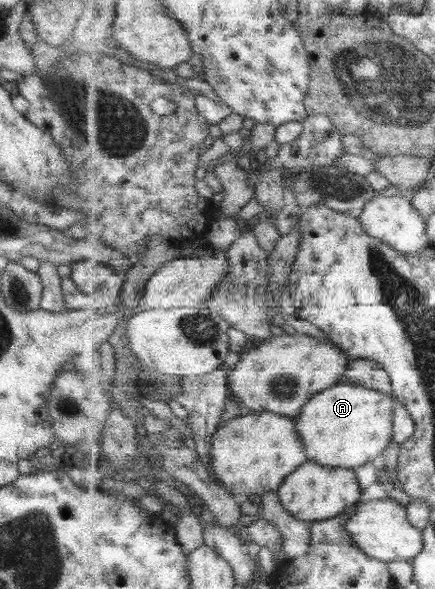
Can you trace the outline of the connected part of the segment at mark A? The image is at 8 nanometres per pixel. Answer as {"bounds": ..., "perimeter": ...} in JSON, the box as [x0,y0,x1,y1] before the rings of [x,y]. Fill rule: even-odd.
{"bounds":[295,383,397,469],"perimeter":[[[338,383],[322,393],[314,396],[295,418],[298,434],[302,438],[309,461],[320,465],[336,468],[355,469],[358,466],[377,463],[381,453],[394,439],[394,407],[397,399],[393,396],[382,394],[374,389],[367,389],[358,385]]]}

